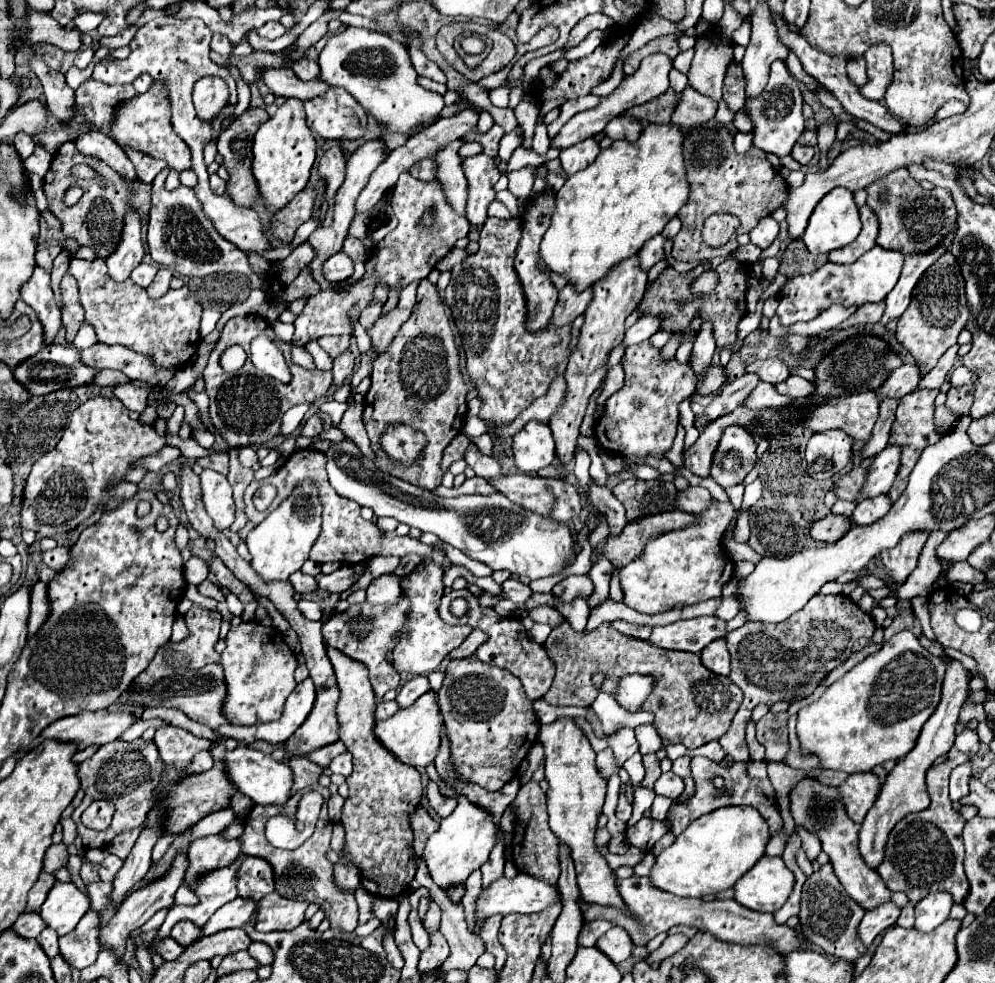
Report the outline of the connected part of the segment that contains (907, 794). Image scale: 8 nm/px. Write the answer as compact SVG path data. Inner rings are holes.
M949 659L949 667L945 673L945 681L943 681L943 691L941 691L941 703L935 709L935 715L931 715L931 719L923 725L923 731L913 747L911 753L907 753L901 761L897 761L897 765L893 767L893 771L887 775L881 793L875 801L875 805L871 807L871 811L867 813L865 821L861 823L861 831L859 831L859 851L863 861L871 867L877 869L879 863L883 863L885 859L885 843L887 837L891 833L891 829L899 823L899 819L903 819L903 815L907 813L915 813L915 811L923 811L927 809L927 805L931 803L929 795L927 795L927 785L925 785L925 773L927 769L933 765L933 761L941 755L945 755L953 743L955 743L955 725L957 725L957 717L959 717L959 709L967 697L967 689L969 689L969 681L971 681L971 673L955 659Z

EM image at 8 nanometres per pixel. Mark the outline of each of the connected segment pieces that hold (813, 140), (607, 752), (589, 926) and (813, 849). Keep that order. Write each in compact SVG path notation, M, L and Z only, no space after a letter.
M805 103L803 105L803 117L805 117L805 131L799 137L801 145L817 145L817 123L815 123L815 113L813 109Z
M609 747L597 753L597 767L599 767L599 771L605 775L605 779L609 779L613 773L619 771L613 759L615 759L615 757L613 757L613 751L611 751Z
M595 919L591 923L585 923L581 933L579 933L579 947L593 947L599 935L603 935L611 927L609 921L605 919Z
M797 827L795 831L797 831L797 835L801 837L801 847L803 847L803 851L805 851L807 857L813 861L813 859L819 855L819 851L821 851L821 843L819 843L817 835L811 833L811 831L807 831L807 829L803 829L803 827Z

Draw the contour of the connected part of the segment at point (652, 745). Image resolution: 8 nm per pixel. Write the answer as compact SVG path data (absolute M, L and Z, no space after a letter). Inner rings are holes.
M641 725L635 729L635 735L637 735L637 741L639 741L639 751L641 755L645 753L655 753L659 749L663 749L663 741L659 737L659 733L655 731L653 725Z

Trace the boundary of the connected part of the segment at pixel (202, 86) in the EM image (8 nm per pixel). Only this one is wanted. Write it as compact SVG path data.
M205 77L195 83L193 91L193 103L199 107L199 111L209 111L203 117L213 117L219 115L219 111L227 105L227 85L221 79Z

